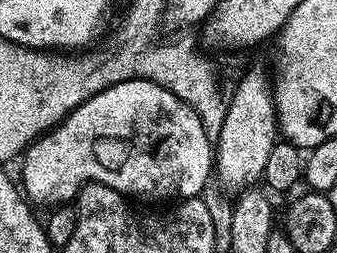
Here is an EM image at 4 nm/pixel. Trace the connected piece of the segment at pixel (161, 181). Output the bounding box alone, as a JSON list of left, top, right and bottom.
[19,80,206,209]

